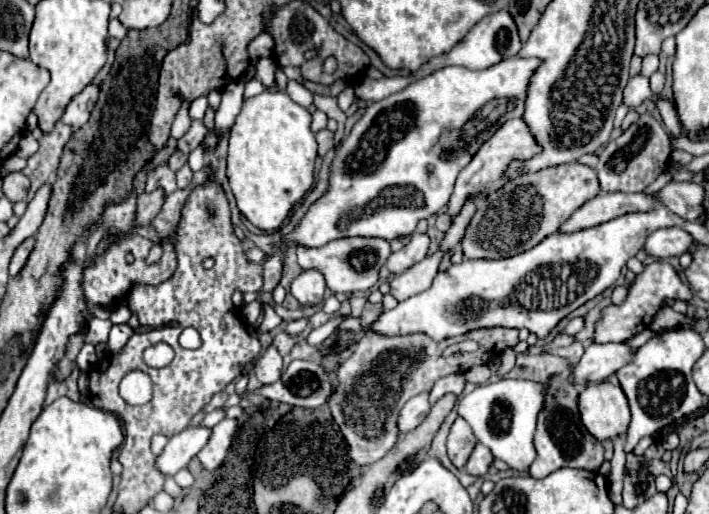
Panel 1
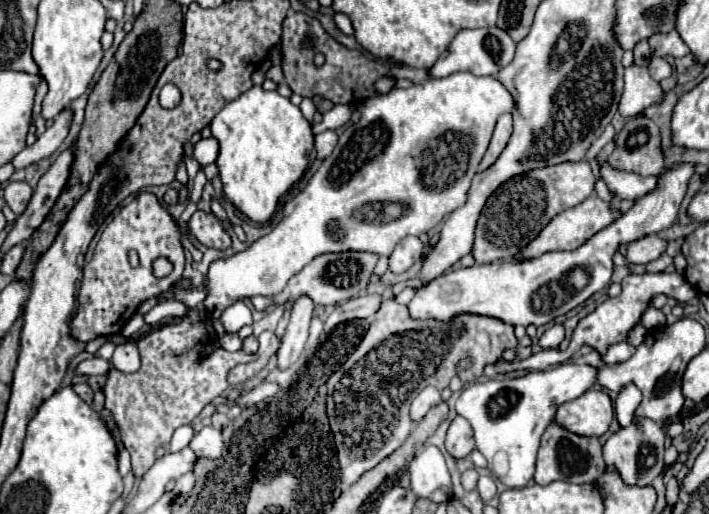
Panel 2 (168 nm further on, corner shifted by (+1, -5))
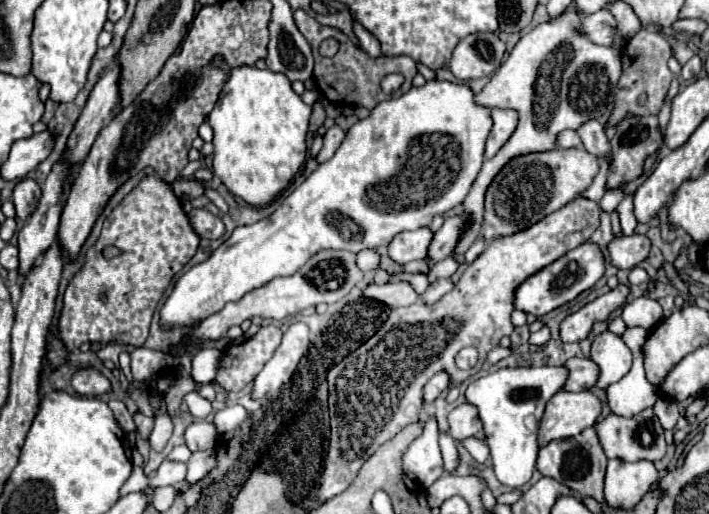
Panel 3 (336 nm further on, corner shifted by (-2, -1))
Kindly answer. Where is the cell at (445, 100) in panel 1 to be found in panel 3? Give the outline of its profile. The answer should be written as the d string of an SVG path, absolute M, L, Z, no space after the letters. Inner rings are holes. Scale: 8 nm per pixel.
M432 79L422 87L412 87L400 97L380 101L366 119L356 121L348 129L334 157L322 163L300 187L296 187L268 219L248 227L236 227L230 239L224 241L204 263L194 265L178 279L172 295L160 311L162 325L192 325L198 319L218 313L226 303L242 299L248 291L254 291L276 277L292 275L322 249L346 249L352 253L376 249L388 245L392 237L402 231L428 227L434 215L444 215L460 205L480 173L484 145L492 129L492 109L478 105L474 97L476 93L466 83ZM412 143L420 145L420 153L414 157L416 161L412 161ZM342 215L352 219L360 231L342 233Z

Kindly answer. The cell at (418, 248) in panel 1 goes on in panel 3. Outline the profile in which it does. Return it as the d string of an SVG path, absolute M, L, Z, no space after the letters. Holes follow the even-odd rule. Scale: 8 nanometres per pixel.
M422 227L416 231L402 231L392 239L388 247L388 255L400 265L408 261L424 259L430 239L432 239L432 231L428 227Z

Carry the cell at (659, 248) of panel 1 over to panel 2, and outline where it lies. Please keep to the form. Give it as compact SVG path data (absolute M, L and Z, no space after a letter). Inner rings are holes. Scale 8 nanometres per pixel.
M647 235L637 241L631 241L627 245L625 261L627 265L647 265L649 261L655 261L665 251L665 241L657 235Z

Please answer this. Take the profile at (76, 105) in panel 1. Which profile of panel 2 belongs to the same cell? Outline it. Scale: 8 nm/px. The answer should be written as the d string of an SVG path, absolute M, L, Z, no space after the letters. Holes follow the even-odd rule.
M61 111L59 117L53 121L53 125L41 137L37 137L33 145L27 145L23 151L19 151L19 155L15 155L15 159L11 161L13 167L25 169L41 159L47 159L51 153L55 153L69 133L69 123L71 123L71 113Z

